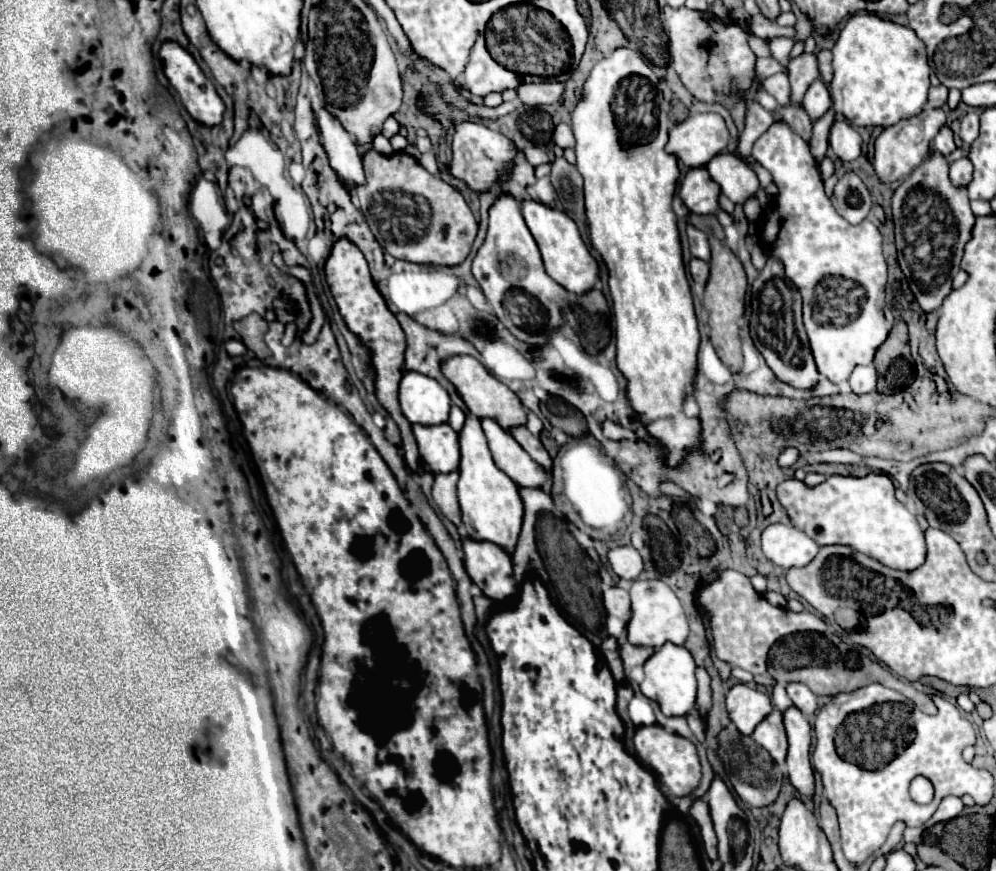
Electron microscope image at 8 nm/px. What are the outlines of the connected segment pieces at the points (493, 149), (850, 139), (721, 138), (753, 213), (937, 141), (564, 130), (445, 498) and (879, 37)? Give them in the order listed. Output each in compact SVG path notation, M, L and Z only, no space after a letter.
M455 122L455 134L453 134L453 162L449 166L451 176L465 180L475 192L487 190L493 180L497 180L503 170L511 164L511 158L515 154L515 148L511 142L501 136L499 132L479 124L479 122Z
M835 122L831 126L829 144L843 162L851 162L861 154L861 136L847 122Z
M695 114L675 124L665 146L687 168L703 168L715 154L725 152L729 130L719 114Z
M749 196L749 198L745 200L743 212L745 212L745 216L747 216L751 222L757 222L757 220L759 220L759 216L761 216L761 206L759 206L757 196Z
M947 125L939 131L930 144L931 151L938 151L944 156L949 155L956 149L953 132Z
M557 124L553 132L553 142L561 148L573 148L575 146L575 136L571 132L569 124Z
M449 472L449 474L437 474L435 484L433 484L433 500L441 508L441 512L457 526L461 528L461 510L457 502L457 480L459 472Z
M853 14L845 22L831 52L833 52L835 76L833 76L833 82L829 84L829 92L833 98L833 108L835 112L841 112L847 120L851 120L855 126L887 128L899 122L901 118L909 118L921 112L927 100L927 90L931 86L929 82L931 68L929 68L925 44L909 26L897 24L877 14Z

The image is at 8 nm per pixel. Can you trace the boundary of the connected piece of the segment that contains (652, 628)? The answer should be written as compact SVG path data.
M635 580L631 590L631 620L627 624L627 642L633 646L661 648L665 642L683 646L689 634L683 606L675 592L661 580Z

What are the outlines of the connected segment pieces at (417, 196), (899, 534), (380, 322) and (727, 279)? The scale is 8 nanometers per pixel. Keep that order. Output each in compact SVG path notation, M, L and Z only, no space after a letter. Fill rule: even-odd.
M369 148L363 154L363 168L365 168L365 184L349 188L349 194L353 198L359 198L359 210L369 224L373 236L377 242L395 258L417 262L417 264L437 264L437 266L455 266L465 260L465 256L471 250L471 244L477 236L477 220L461 196L457 188L447 184L435 174L429 174L413 156L405 152L395 152L391 156L385 156L377 152L375 148ZM421 196L427 200L431 210L421 210Z
M867 474L863 478L827 476L827 480L817 486L807 486L801 480L789 478L777 486L777 500L785 508L791 524L811 536L819 546L845 544L895 570L913 570L925 562L923 530L915 516L895 498L895 486L887 474Z
M343 238L343 240L335 242L331 256L325 264L325 276L327 276L327 284L331 288L331 294L339 306L339 312L345 318L345 324L373 352L373 368L375 368L375 376L377 376L377 398L381 400L381 404L387 408L387 412L391 414L391 418L397 422L397 426L401 430L401 438L403 438L401 448L403 448L405 462L407 462L411 472L423 474L425 464L417 452L417 442L413 440L411 424L401 414L401 408L397 402L397 386L399 386L399 380L403 376L401 364L403 364L403 352L405 352L405 336L401 332L401 326L399 326L397 318L389 312L385 298L379 294L375 282L371 280L367 260L363 258L361 250L355 244L351 244L349 240Z
M691 214L689 222L703 230L709 236L709 244L711 244L711 260L709 260L709 280L705 286L705 294L703 294L703 306L709 314L709 328L711 328L711 342L715 346L717 356L721 358L721 362L731 370L731 372L739 372L741 364L743 364L743 356L741 356L741 340L735 334L735 320L741 318L743 314L743 298L745 298L745 290L747 290L747 278L745 278L745 270L739 262L739 258L731 252L731 248L725 242L725 234L723 228L717 220L715 214L709 216L697 216Z

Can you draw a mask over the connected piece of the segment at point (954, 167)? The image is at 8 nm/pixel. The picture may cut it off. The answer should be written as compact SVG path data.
M959 158L949 168L949 178L955 186L967 186L971 182L971 174L973 174L973 164L969 162L969 158Z

